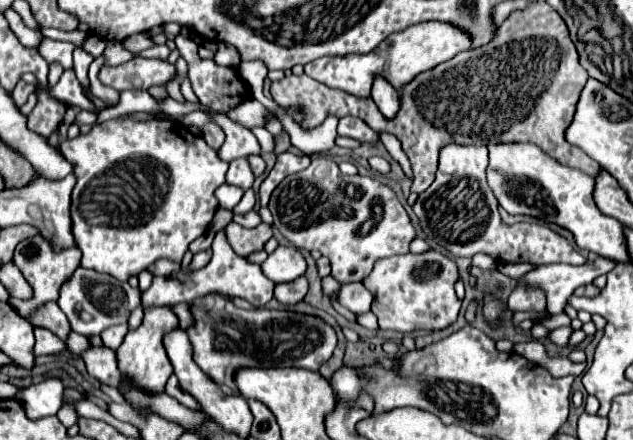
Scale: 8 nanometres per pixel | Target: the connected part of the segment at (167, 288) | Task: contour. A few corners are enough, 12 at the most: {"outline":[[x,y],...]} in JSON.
{"outline":[[221,231],[205,267],[153,277],[143,307],[221,293],[253,307],[275,283],[233,253]]}

